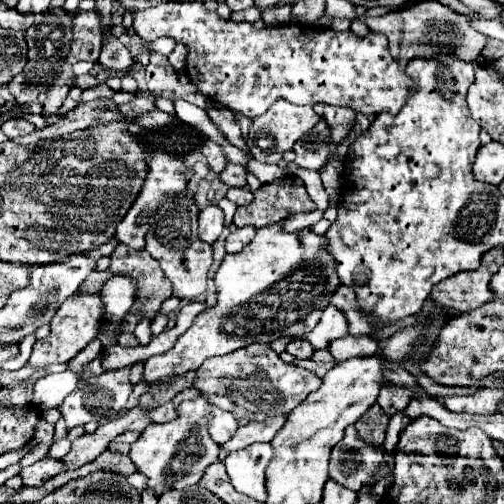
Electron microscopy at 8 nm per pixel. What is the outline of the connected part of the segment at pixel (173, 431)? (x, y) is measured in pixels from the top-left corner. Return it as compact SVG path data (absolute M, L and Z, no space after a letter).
M203 395L193 401L183 401L177 407L177 417L173 421L151 423L141 437L131 443L131 461L149 477L149 489L153 489L157 495L165 493L167 489L185 489L189 485L197 485L205 467L217 461L219 445L211 441L207 433L211 409L213 403Z

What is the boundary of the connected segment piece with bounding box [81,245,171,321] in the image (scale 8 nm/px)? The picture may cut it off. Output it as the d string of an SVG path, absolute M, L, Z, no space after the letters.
M117 245L117 249L113 251L113 255L111 255L111 265L109 265L109 269L103 273L103 275L97 275L97 277L87 277L87 281L83 281L83 289L87 291L87 293L99 293L101 291L101 285L103 285L103 281L109 277L109 275L113 275L113 273L123 273L123 275L131 275L131 277L135 277L137 279L137 299L135 299L135 305L131 307L131 311L143 311L145 313L145 319L153 319L155 317L155 313L157 313L157 309L159 309L159 305L167 299L167 297L171 297L171 283L163 277L163 271L159 269L159 263L147 253L147 251L135 251L135 249L127 249L125 245Z

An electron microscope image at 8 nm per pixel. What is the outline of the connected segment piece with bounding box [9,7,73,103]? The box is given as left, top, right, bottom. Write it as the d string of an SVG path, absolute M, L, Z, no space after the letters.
M59 7L55 11L39 13L31 29L27 29L25 33L27 47L29 47L27 65L21 75L15 75L15 79L9 81L9 91L13 97L17 97L17 103L25 103L25 101L19 101L19 95L25 95L27 101L37 101L37 97L45 93L53 85L53 81L61 75L67 59L67 49L71 45L71 19L73 15Z

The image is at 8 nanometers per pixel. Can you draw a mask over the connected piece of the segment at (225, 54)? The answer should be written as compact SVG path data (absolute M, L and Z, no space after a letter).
M171 1L167 5L157 5L157 7L151 7L151 9L145 9L145 11L137 11L135 13L135 21L133 21L133 29L145 39L145 41L155 41L157 37L163 37L163 35L169 35L173 37L175 41L181 41L187 45L187 65L185 65L185 73L189 75L191 83L207 97L215 97L217 103L221 103L223 107L227 109L235 109L247 117L259 117L263 115L271 103L275 103L277 99L287 99L289 103L295 103L295 105L313 105L317 101L321 103L329 103L329 105L347 105L351 109L355 109L357 113L365 113L369 117L373 117L375 113L381 113L381 111L391 111L391 113L397 113L405 99L407 99L407 93L411 91L411 79L399 69L399 65L393 61L393 57L389 55L389 45L387 45L387 37L379 35L379 33L369 33L365 37L359 37L355 35L353 31L349 33L339 33L339 31L333 31L333 29L311 29L311 27L305 27L305 25L299 25L299 23L289 23L289 25L283 25L283 27L263 27L263 29L257 29L255 25L247 25L247 23L233 23L233 21L225 21L221 19L215 11L207 11L203 7L203 3L187 3L187 1Z

